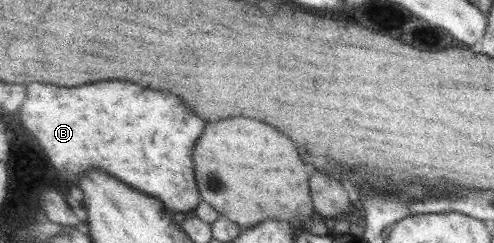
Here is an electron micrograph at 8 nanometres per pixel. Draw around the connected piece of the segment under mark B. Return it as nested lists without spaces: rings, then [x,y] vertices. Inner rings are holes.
[[[99,81],[81,87],[61,87],[51,83],[31,83],[27,103],[21,109],[25,127],[41,141],[49,159],[59,171],[69,171],[75,179],[87,169],[101,167],[115,177],[131,183],[135,189],[145,191],[163,202],[172,213],[193,211],[201,203],[201,193],[195,177],[195,145],[203,135],[207,121],[191,111],[181,97],[147,89],[131,81]]]

